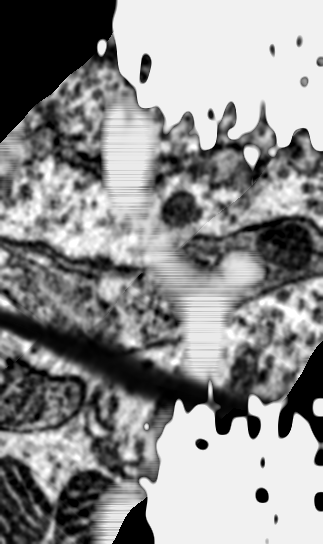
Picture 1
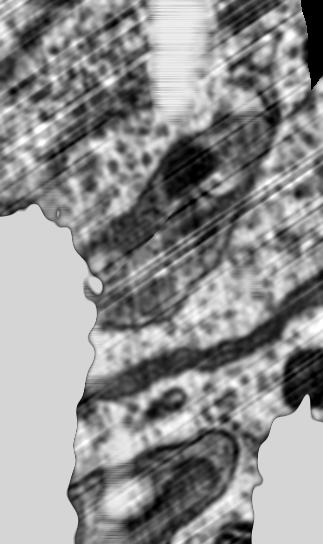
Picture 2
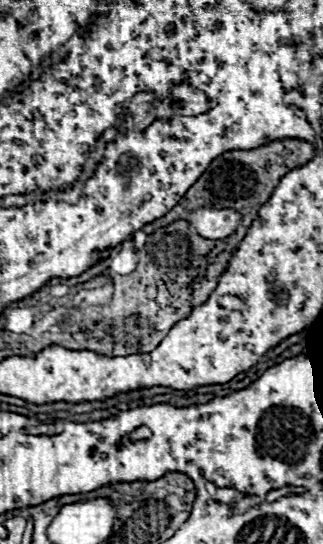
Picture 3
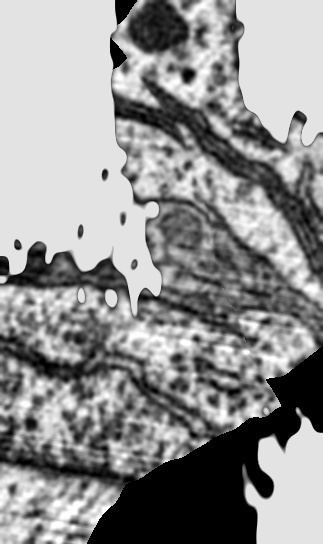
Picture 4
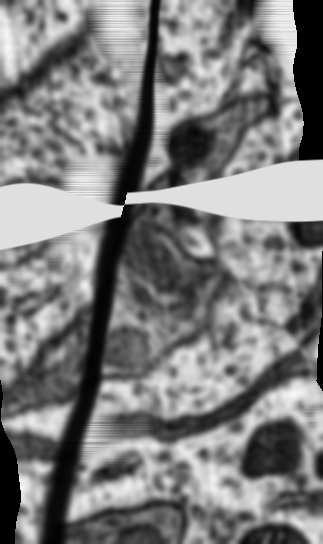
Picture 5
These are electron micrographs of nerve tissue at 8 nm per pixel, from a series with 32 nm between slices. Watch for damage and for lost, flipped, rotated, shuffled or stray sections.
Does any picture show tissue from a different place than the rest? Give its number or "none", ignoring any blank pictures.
none

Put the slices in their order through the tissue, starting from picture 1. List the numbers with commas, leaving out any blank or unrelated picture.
1, 3, 2, 5, 4

